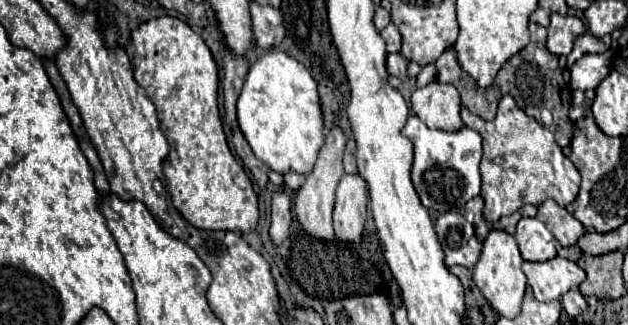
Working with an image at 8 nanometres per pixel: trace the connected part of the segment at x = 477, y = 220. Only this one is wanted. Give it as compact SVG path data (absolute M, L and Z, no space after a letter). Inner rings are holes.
M481 196L471 199L464 207L464 216L468 222L471 222L475 228L485 224L482 210L484 201Z

